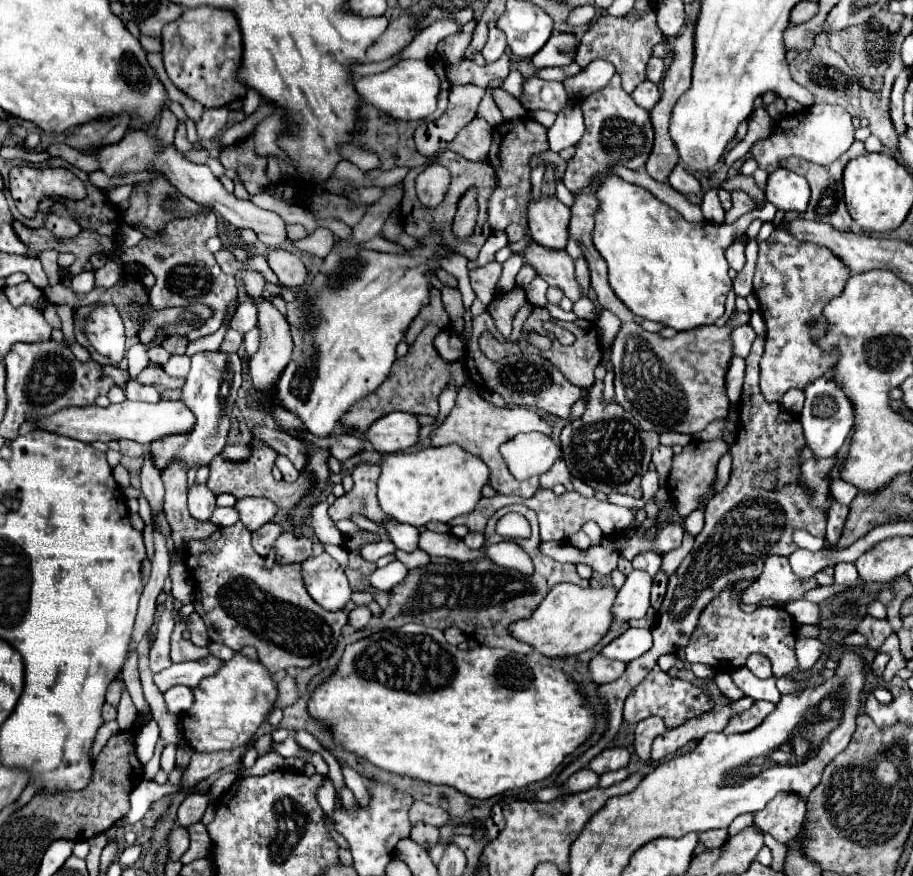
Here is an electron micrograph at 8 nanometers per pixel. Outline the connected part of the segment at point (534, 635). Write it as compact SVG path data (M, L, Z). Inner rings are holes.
M556 584L546 600L536 608L528 620L514 622L508 632L518 640L534 646L544 656L574 656L596 646L612 626L612 604L616 600L616 586L580 588L576 584Z

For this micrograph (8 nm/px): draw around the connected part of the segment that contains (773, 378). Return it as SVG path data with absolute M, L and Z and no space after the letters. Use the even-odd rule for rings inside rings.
M776 228L768 240L760 242L754 274L754 294L760 302L760 312L768 328L764 356L760 360L760 392L768 402L780 402L780 398L790 388L804 388L818 376L824 376L836 364L836 354L824 354L818 346L814 346L812 340L826 332L826 318L822 316L822 308L828 304L830 298L842 294L848 278L848 268L828 248L800 242L786 228Z

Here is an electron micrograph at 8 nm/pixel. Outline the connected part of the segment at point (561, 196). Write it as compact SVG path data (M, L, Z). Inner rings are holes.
M554 180L554 184L556 186L556 197L569 208L572 207L574 203L574 194L571 193L564 185L561 180Z

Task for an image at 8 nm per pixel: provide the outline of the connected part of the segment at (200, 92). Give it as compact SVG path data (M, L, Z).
M212 6L186 8L178 20L166 24L162 32L162 46L168 78L192 100L206 108L222 108L246 96L248 88L238 80L244 48L240 24L234 18L234 12Z

